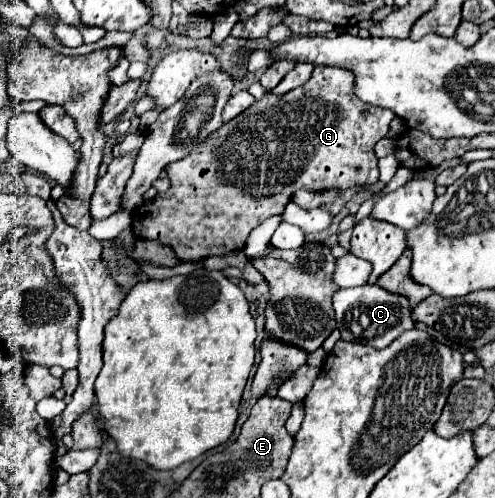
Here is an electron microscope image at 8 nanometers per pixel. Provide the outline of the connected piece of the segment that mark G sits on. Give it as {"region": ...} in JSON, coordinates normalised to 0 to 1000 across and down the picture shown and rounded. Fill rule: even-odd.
{"region":[[[634,133],[634,145],[614,173],[602,173],[602,177],[586,181],[582,189],[570,189],[570,193],[554,193],[549,185],[541,185],[541,189],[533,189],[529,201],[517,201],[497,225],[489,225],[473,241],[448,249],[448,257],[428,265],[408,289],[396,289],[396,297],[376,317],[335,333],[335,345],[339,345],[339,357],[343,357],[343,382],[319,386],[311,402],[291,406],[275,422],[267,422],[267,466],[271,466],[271,474],[275,478],[299,478],[299,482],[327,482],[327,490],[343,490],[343,498],[352,498],[352,506],[360,510],[360,518],[368,526],[404,526],[404,522],[424,518],[424,514],[448,514],[448,510],[461,510],[461,506],[489,502],[501,470],[521,450],[529,450],[537,438],[570,430],[598,382],[655,386],[655,382],[671,382],[671,378],[699,382],[699,378],[711,378],[711,373],[760,369],[764,365],[764,317],[756,313],[756,289],[784,269],[796,229],[780,217],[756,217],[747,209],[731,209],[711,185],[711,173],[715,173],[711,161],[715,161],[715,153],[707,153],[707,145],[699,145],[691,137]]]}

